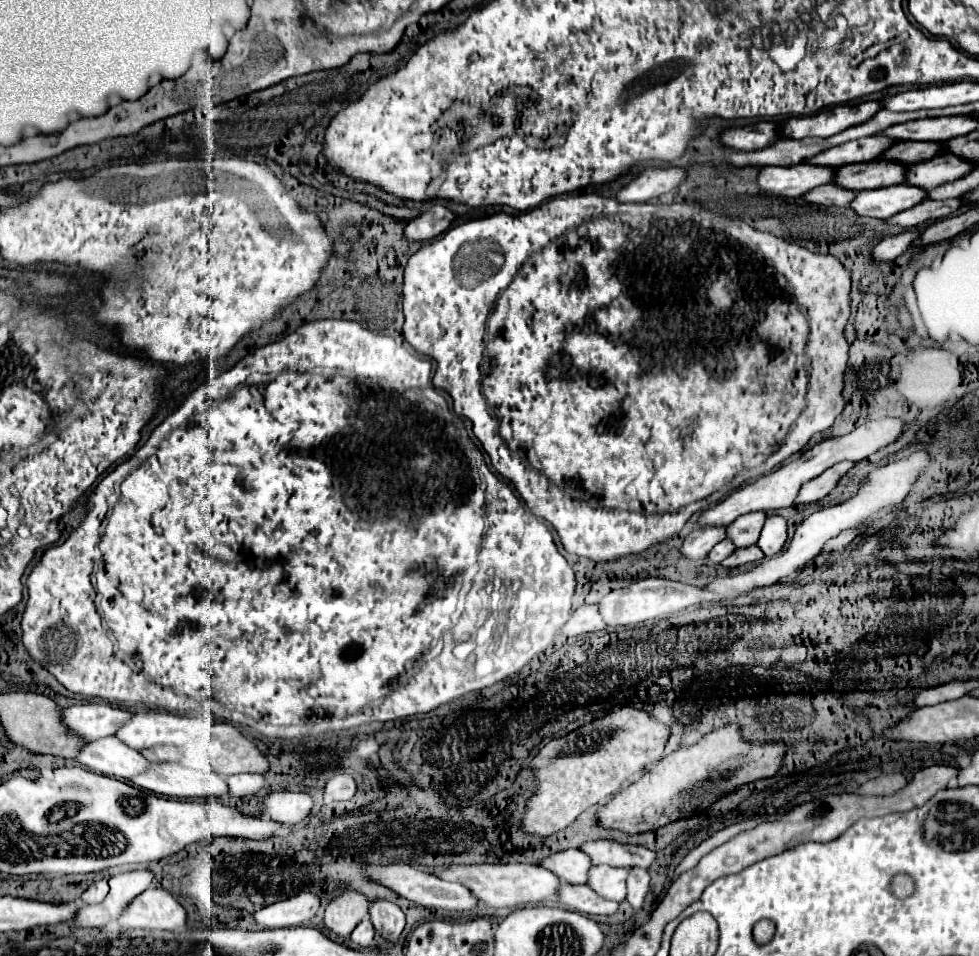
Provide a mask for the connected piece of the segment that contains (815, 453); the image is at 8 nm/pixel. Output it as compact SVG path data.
M879 419L879 421L869 421L865 425L859 425L855 431L841 435L841 437L829 437L823 439L821 443L813 445L811 449L807 449L805 453L801 453L799 457L787 461L785 465L781 465L779 469L771 471L769 475L759 477L757 481L733 491L727 499L723 499L715 509L709 509L697 525L729 525L733 523L737 517L751 513L751 511L771 511L771 509L781 509L781 507L791 507L797 499L797 493L801 489L801 485L805 485L805 481L811 481L813 477L821 475L825 469L829 469L831 465L839 463L839 461L863 461L869 455L877 453L879 449L895 443L899 439L899 435L907 429L907 423L901 419Z

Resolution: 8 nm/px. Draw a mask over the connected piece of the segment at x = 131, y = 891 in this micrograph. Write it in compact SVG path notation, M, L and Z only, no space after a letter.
M127 871L127 873L113 875L109 879L111 891L101 905L107 911L111 911L113 919L117 919L117 915L123 911L123 905L127 901L133 901L133 897L137 897L141 891L145 891L151 883L153 883L151 871Z

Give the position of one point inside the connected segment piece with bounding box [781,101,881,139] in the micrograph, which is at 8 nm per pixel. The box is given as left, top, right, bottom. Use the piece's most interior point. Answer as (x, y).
(831, 121)

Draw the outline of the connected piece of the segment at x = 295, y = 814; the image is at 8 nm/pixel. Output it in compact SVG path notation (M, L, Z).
M275 791L263 803L263 813L285 825L301 823L313 809L313 799L305 791Z

